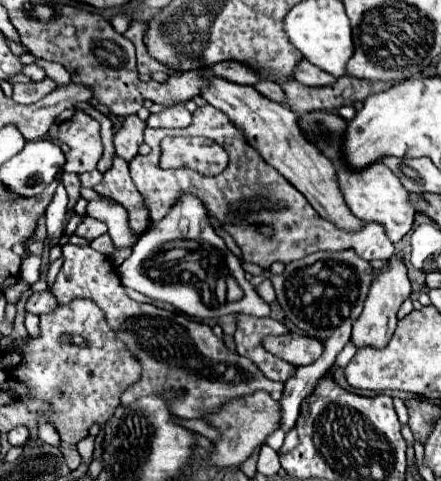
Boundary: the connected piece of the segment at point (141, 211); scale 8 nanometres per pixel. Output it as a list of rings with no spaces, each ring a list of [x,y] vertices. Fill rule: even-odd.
[[[119,155],[113,157],[111,169],[103,173],[103,181],[93,187],[95,193],[101,197],[113,199],[127,209],[129,213],[129,227],[133,231],[133,237],[139,239],[141,233],[149,227],[149,209],[145,205],[145,199],[141,197],[139,189],[135,186],[129,174],[127,161],[123,161]]]

